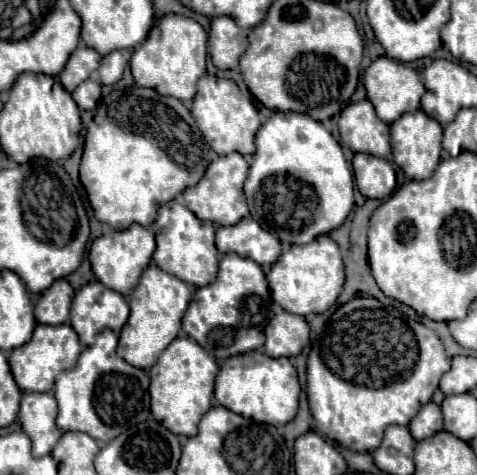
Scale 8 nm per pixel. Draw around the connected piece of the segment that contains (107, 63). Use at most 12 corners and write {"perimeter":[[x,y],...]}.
{"perimeter":[[112,51],[102,59],[102,85],[122,79],[132,51]]}

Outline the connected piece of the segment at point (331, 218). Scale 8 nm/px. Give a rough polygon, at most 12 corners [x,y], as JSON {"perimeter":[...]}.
{"perimeter":[[276,111],[256,131],[250,215],[310,243],[354,207],[322,123]]}

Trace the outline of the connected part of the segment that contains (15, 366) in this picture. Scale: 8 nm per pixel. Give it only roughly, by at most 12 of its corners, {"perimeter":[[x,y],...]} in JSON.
{"perimeter":[[36,325],[8,363],[22,391],[52,391],[76,365],[70,325]]}

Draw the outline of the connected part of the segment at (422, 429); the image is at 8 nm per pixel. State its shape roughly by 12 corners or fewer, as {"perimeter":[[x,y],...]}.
{"perimeter":[[426,403],[410,421],[410,433],[422,441],[444,429],[442,411]]}

